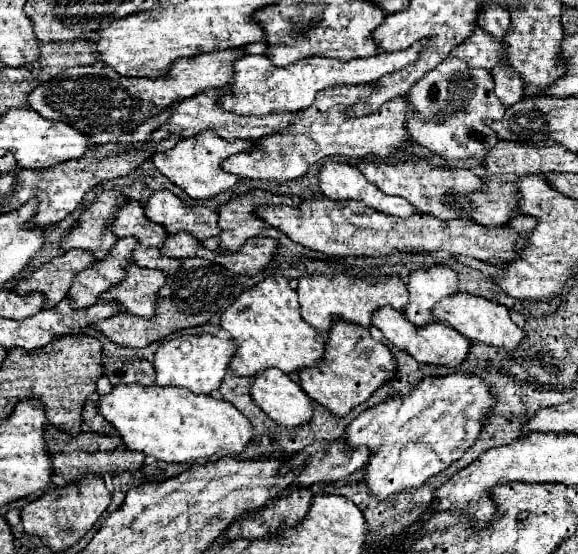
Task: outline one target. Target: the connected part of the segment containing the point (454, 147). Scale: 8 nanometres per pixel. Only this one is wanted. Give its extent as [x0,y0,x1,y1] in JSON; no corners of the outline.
[407,56,505,164]

